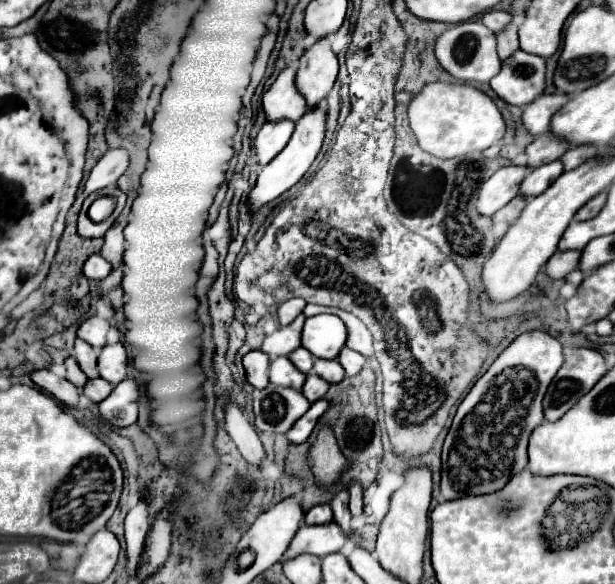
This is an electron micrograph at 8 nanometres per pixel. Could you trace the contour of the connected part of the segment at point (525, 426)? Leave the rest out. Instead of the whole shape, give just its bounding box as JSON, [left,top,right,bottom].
[442,331,564,499]

